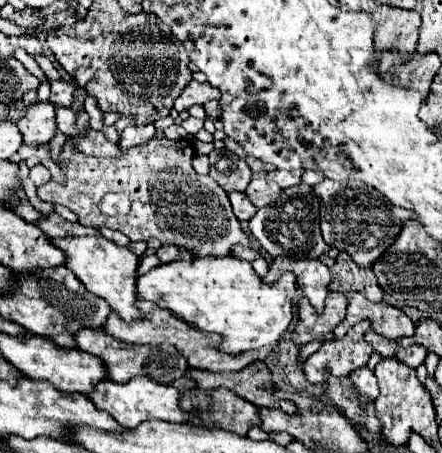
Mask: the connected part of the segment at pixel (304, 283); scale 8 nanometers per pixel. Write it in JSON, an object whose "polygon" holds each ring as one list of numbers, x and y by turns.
{"polygon":[[278,258,270,264,266,274,266,282,272,284,280,278,282,272,294,272,298,286,302,288,304,296,310,300,318,314,324,312,324,300,328,294,328,286,332,284,332,274,326,264,320,260,294,260,294,258]]}

